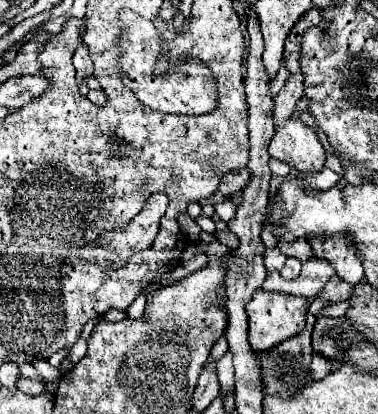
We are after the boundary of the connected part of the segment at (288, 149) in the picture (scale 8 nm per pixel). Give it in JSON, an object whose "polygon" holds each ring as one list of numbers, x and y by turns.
{"polygon":[[290,119,282,127,276,127,268,151,274,159,286,161,300,173,320,171,326,161,318,135,300,119]]}

